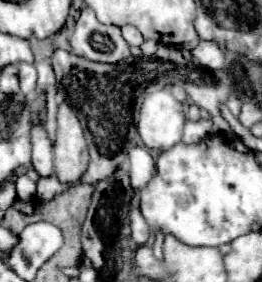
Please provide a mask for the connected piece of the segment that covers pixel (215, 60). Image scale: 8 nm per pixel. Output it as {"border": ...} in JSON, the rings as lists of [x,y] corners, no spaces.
{"border":[[[199,41],[199,45],[191,51],[191,55],[195,57],[195,61],[199,65],[209,67],[209,69],[219,69],[219,67],[223,67],[223,61],[225,61],[223,51],[213,41]]]}

